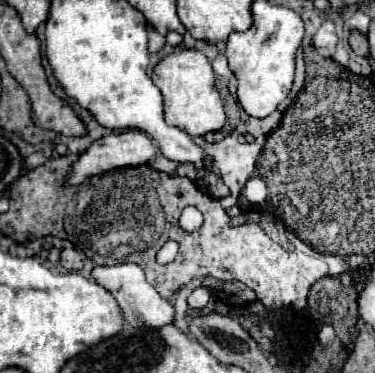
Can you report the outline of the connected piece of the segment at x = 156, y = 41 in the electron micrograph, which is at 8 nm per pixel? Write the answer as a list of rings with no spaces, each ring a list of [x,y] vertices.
[[[146,26],[146,28],[148,28],[148,50],[158,52],[164,46],[164,36],[156,32],[152,26]]]

